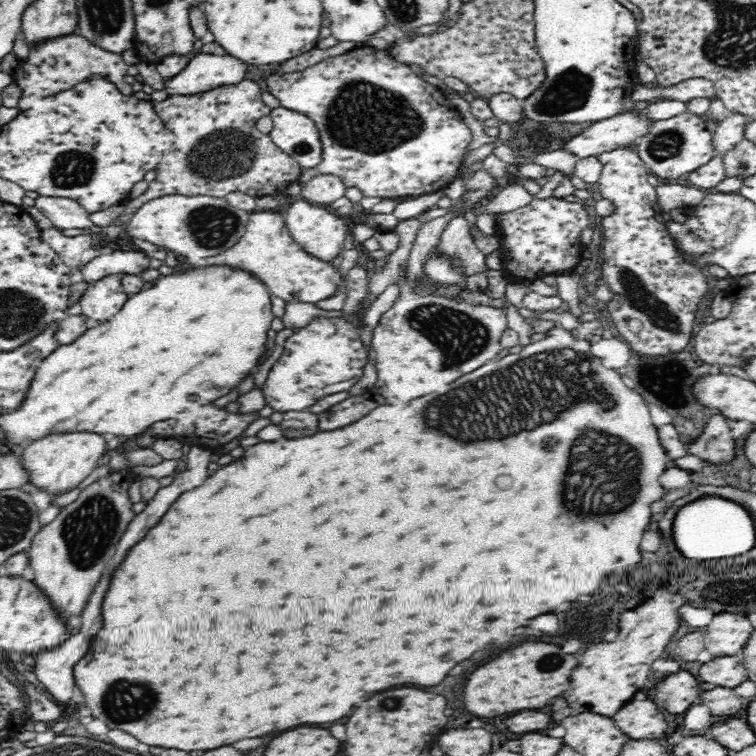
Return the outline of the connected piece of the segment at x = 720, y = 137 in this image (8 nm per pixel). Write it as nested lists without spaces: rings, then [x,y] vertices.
[[[729,114],[718,126],[713,126],[715,156],[720,155],[723,158],[730,150],[734,150],[736,144],[745,138],[745,125],[751,120],[742,114]]]

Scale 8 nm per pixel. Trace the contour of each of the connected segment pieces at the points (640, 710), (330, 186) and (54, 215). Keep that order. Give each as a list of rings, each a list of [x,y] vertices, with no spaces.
[[[632,700],[612,718],[622,733],[630,738],[660,739],[666,732],[666,720],[652,700]]]
[[[320,174],[303,184],[298,198],[326,207],[340,197],[344,197],[345,189],[344,182],[340,178],[330,174]]]
[[[35,195],[33,204],[44,213],[54,228],[67,233],[72,228],[90,228],[89,212],[75,200],[62,197]]]

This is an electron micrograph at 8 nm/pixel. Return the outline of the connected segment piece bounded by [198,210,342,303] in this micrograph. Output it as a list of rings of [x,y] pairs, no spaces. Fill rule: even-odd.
[[[271,210],[250,212],[245,232],[233,248],[198,262],[200,267],[210,265],[242,269],[258,277],[270,294],[286,302],[317,303],[334,296],[342,282],[340,270],[336,270],[331,262],[318,260],[295,242],[286,226],[283,212]]]

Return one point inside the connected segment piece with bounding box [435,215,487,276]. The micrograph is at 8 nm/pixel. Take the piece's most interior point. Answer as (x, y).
(456, 239)

